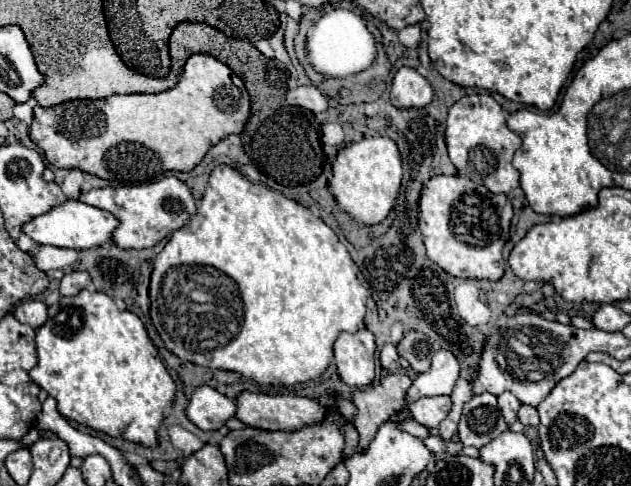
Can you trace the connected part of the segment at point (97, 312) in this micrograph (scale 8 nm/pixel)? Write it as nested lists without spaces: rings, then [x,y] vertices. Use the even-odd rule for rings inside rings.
[[[89,290],[71,298],[63,296],[57,304],[49,306],[47,312],[47,324],[37,328],[37,366],[29,372],[31,380],[57,400],[57,410],[65,418],[107,432],[109,436],[121,436],[143,446],[155,446],[163,412],[171,406],[175,396],[175,384],[139,316],[129,310],[119,310],[107,294]]]

